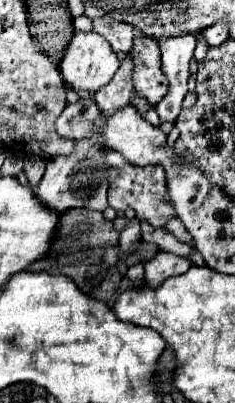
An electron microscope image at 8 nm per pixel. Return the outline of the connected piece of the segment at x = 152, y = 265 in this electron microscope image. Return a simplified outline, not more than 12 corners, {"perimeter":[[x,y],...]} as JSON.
{"perimeter":[[159,251],[145,263],[145,279],[159,285],[191,267],[187,257]]}

